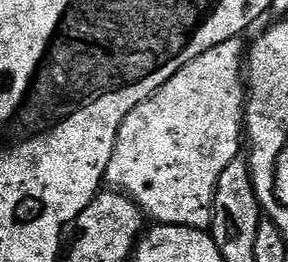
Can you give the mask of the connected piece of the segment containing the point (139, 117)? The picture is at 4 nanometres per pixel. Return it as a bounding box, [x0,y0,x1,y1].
[105,37,248,231]

